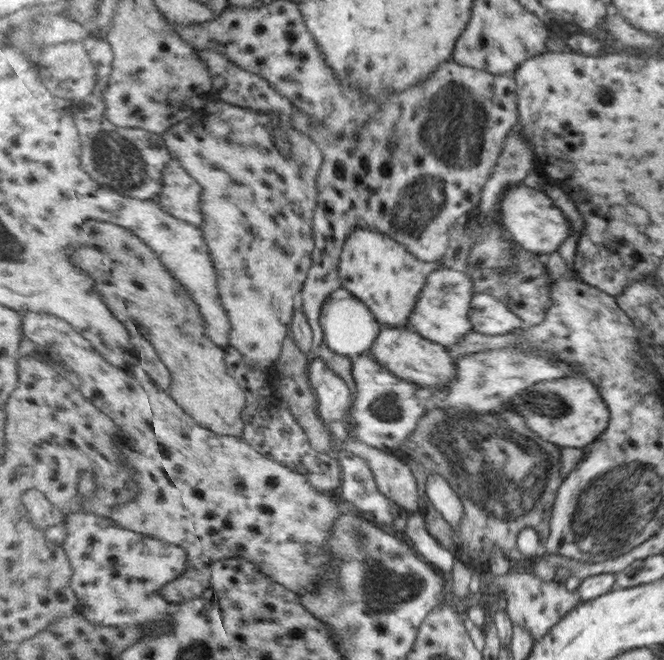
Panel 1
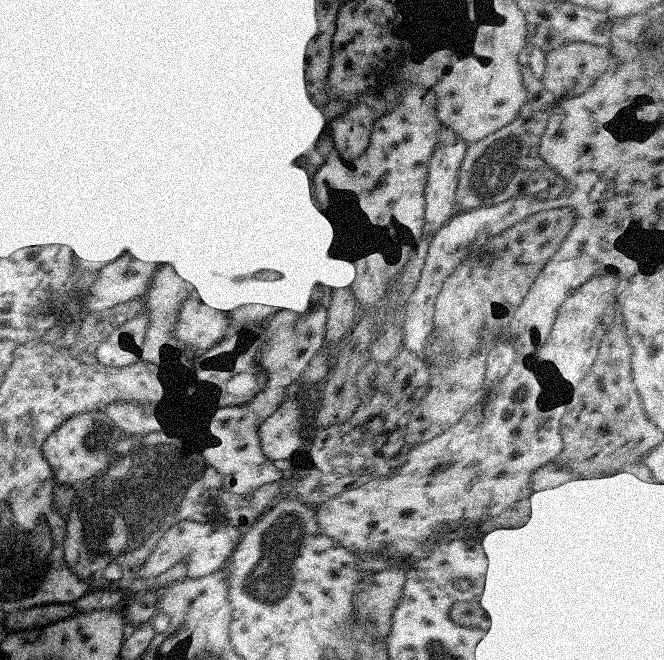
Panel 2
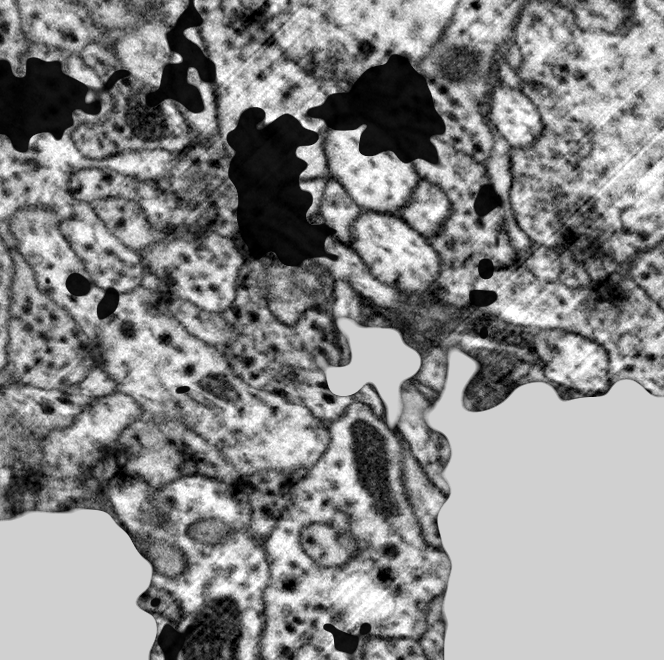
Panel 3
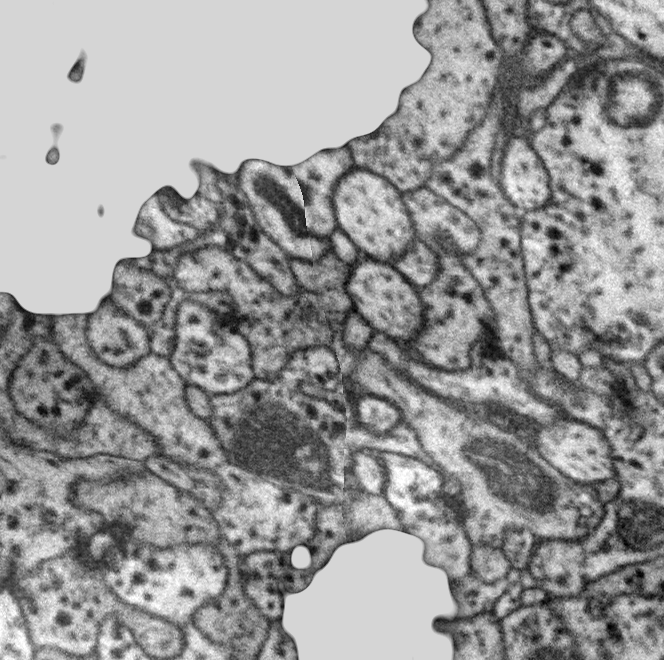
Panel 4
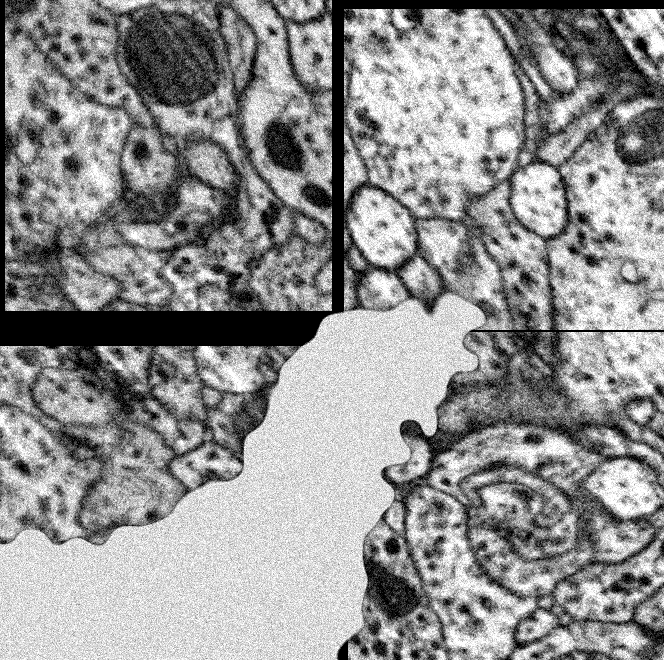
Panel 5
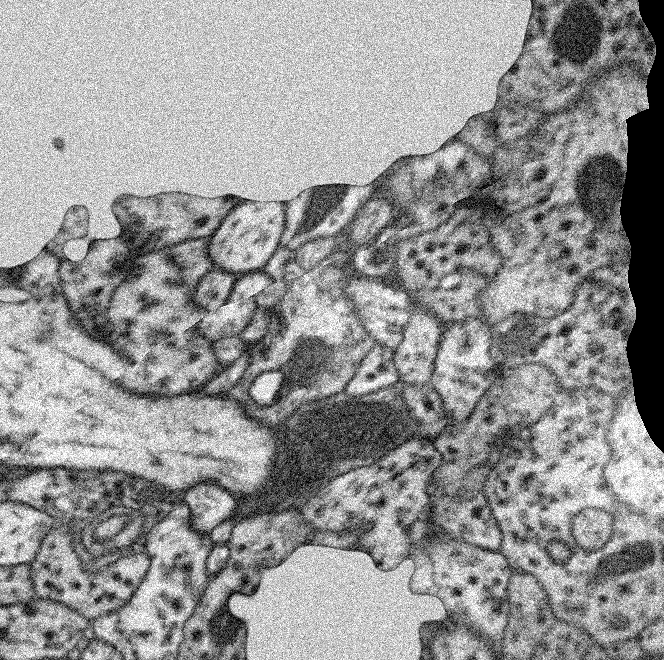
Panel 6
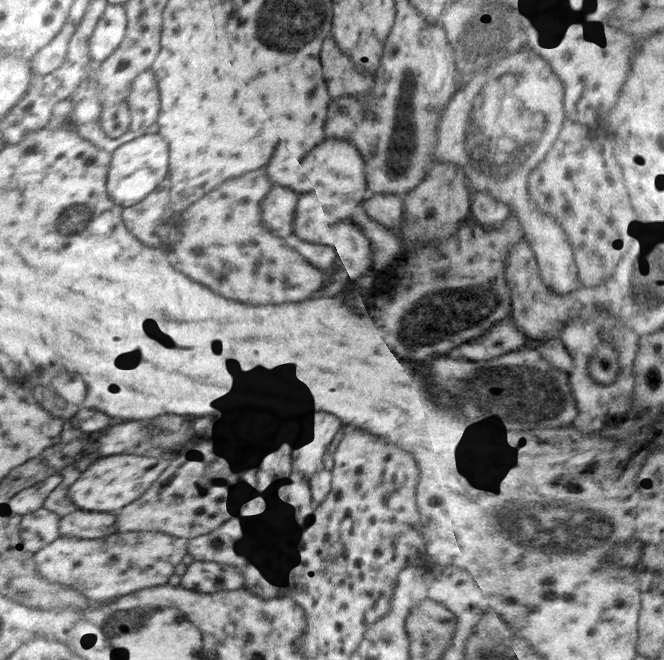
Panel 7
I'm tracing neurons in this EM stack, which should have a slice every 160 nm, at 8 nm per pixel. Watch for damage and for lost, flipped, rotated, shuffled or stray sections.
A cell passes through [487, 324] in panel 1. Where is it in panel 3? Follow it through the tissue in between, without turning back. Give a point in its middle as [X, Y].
[545, 261]

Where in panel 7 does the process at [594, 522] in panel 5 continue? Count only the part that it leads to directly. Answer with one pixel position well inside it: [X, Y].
[84, 525]

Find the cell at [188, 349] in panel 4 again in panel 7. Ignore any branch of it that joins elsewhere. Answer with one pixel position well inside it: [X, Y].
[498, 339]

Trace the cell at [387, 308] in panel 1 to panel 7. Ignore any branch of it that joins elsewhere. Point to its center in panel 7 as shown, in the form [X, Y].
[327, 183]

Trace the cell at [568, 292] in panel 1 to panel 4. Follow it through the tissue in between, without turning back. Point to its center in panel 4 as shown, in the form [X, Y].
[656, 460]

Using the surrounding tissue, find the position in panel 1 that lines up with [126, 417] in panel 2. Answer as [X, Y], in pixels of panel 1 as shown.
[504, 384]

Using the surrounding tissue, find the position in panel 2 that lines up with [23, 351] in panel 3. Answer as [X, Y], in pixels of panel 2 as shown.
[628, 399]

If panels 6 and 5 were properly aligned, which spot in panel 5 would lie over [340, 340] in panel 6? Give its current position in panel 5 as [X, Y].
[259, 299]

